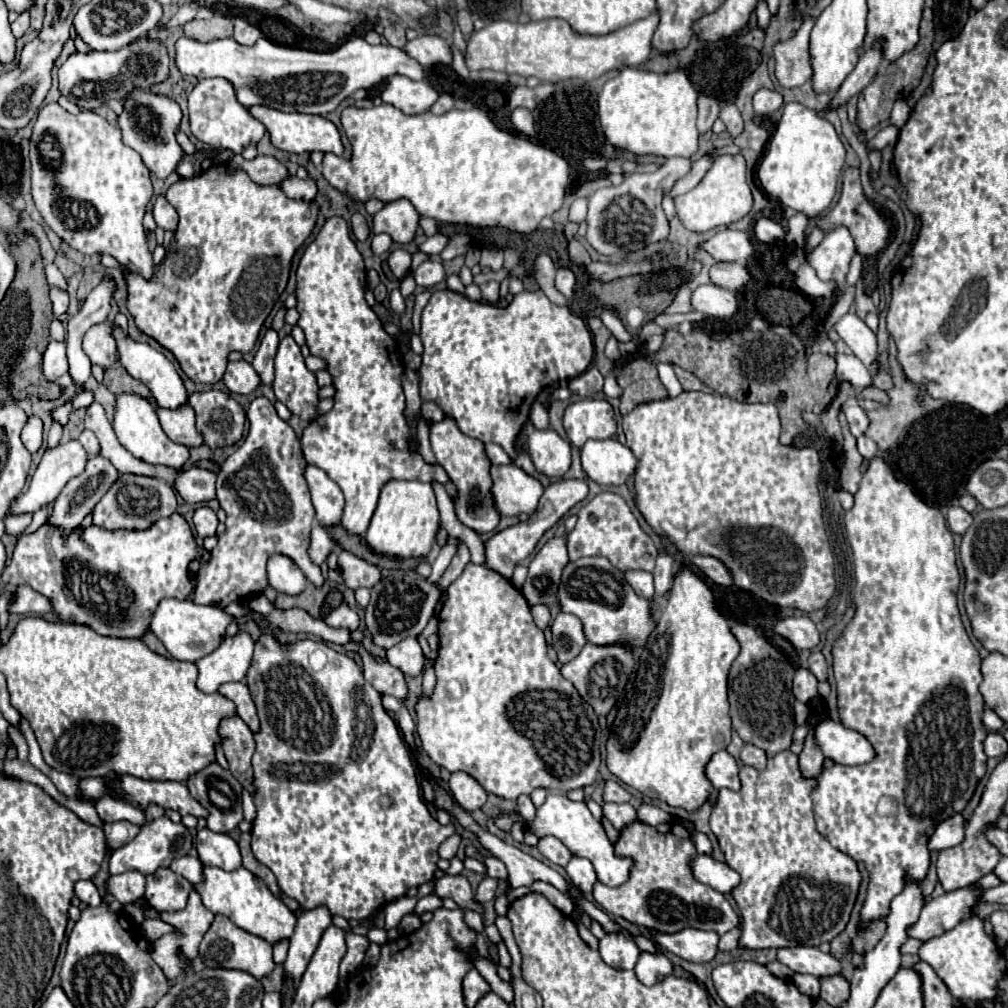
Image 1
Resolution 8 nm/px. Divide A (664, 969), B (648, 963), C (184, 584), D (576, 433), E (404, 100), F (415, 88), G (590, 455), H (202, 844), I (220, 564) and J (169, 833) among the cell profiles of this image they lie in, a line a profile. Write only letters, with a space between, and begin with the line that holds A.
A B
C
D
E F
G
H
I
J

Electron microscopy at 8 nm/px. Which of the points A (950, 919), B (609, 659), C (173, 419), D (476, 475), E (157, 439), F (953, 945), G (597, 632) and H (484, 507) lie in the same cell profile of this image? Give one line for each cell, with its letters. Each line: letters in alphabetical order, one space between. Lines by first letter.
A
B
C
D H
E
F
G

